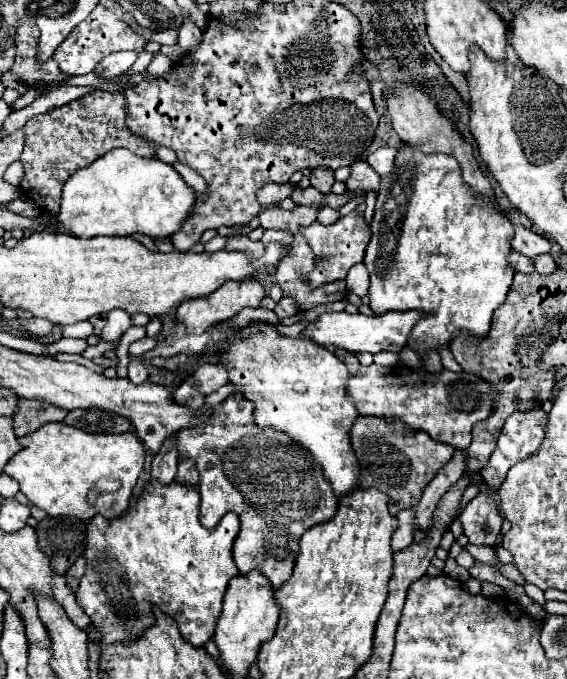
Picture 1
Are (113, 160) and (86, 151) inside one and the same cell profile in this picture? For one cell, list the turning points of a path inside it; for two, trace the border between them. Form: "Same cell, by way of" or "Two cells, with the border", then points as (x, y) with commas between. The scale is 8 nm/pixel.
Two cells, with the border (64, 184), (76, 171), (88, 167), (96, 159), (99, 159), (102, 155), (115, 148), (130, 148), (132, 153), (136, 153), (140, 157), (153, 157)

